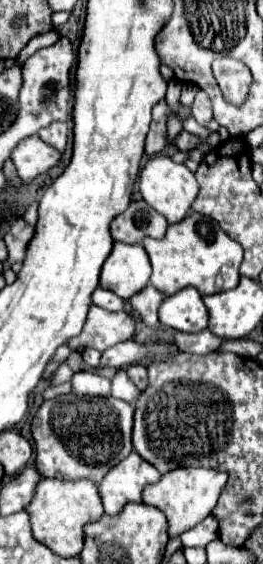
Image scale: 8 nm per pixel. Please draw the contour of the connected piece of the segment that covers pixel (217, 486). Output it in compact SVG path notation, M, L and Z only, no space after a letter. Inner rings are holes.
M183 467L165 473L159 483L149 485L143 493L143 503L163 511L169 521L169 537L179 537L181 533L193 529L213 513L225 489L225 483L227 483L227 473L215 469L203 469L203 467Z

